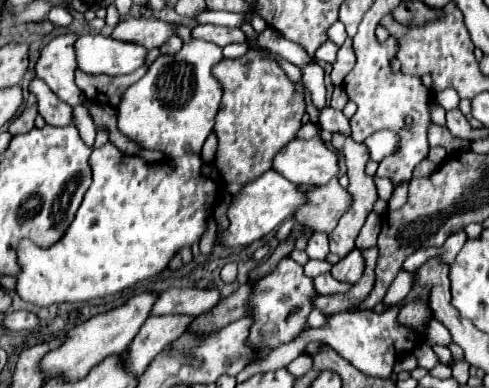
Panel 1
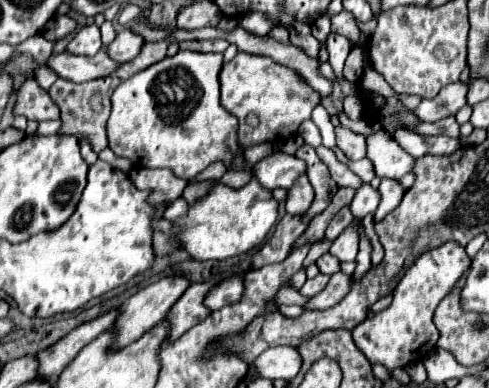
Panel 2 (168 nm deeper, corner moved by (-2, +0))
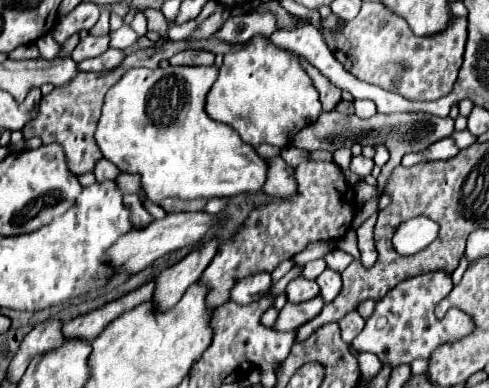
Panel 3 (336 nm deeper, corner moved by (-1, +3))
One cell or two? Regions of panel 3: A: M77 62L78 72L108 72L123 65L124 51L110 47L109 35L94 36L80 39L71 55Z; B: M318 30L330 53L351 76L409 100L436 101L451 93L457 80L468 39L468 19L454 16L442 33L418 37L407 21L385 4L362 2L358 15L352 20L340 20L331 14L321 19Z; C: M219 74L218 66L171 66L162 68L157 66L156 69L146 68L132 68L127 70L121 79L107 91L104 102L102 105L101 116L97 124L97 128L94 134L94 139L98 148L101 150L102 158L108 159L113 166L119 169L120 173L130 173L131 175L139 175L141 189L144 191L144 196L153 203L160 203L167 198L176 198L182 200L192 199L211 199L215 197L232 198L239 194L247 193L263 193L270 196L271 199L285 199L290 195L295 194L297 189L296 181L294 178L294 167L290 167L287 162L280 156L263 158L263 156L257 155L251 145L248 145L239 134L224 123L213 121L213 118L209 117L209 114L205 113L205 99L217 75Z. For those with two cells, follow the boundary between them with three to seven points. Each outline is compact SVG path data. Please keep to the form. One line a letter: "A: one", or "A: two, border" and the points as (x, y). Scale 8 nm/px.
A: two, border (110, 47), (98, 56), (85, 58), (77, 63)
B: one
C: two, border (266, 158), (267, 167), (262, 190)

